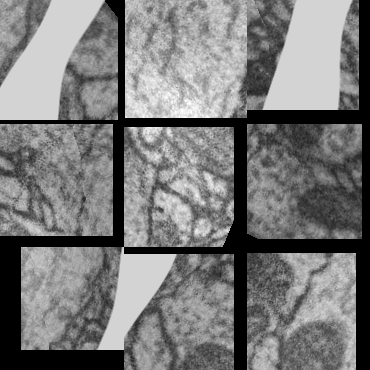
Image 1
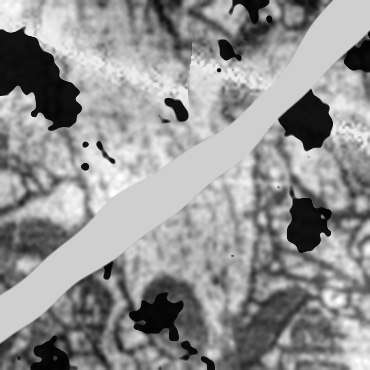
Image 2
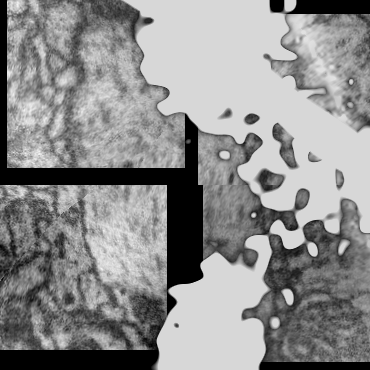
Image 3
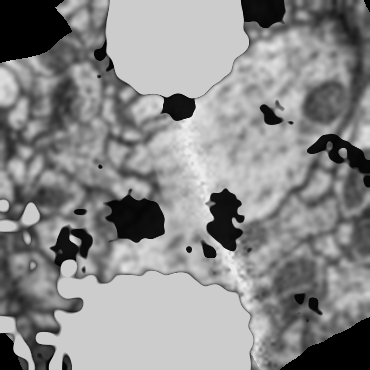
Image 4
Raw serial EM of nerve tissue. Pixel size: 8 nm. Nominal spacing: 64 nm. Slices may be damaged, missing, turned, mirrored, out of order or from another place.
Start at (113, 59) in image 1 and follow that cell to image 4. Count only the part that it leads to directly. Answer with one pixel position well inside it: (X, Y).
(46, 287)

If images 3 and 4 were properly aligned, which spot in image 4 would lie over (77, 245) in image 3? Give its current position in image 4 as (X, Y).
(285, 218)

